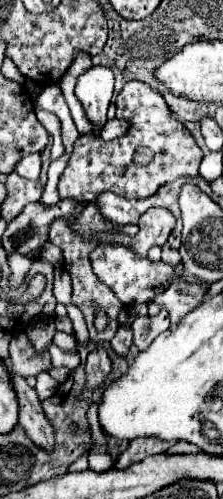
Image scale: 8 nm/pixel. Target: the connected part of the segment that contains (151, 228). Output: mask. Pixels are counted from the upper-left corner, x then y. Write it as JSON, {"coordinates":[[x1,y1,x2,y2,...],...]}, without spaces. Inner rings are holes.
{"coordinates":[[149,208,145,214,139,218,139,232,135,236,127,234,113,234,113,232,103,232,105,242,115,242,115,244,127,244,127,248,135,248,139,256,147,254,147,250,155,244,163,246,175,228,175,218,171,212,165,208]]}

